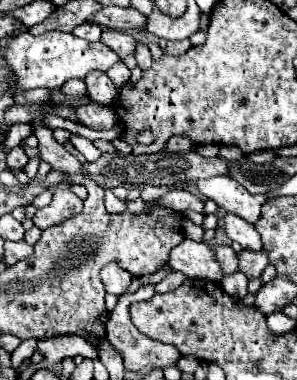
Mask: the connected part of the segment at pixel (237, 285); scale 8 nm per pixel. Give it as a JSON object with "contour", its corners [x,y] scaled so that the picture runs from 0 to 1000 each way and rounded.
{"contour":[[[788,716],[788,721],[768,721],[741,737],[741,753],[754,758],[754,768],[768,768],[774,779],[788,784],[822,784],[828,768],[835,768],[835,732],[828,721],[815,716]]]}

